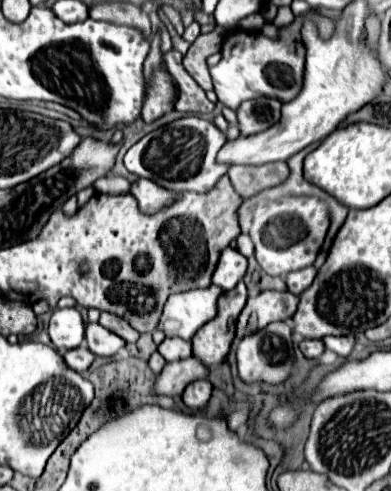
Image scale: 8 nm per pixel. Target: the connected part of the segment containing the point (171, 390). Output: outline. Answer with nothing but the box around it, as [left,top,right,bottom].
[154,356,208,396]

